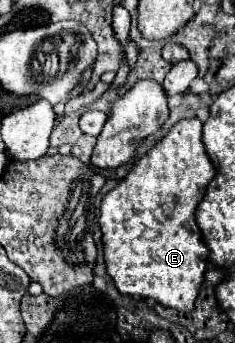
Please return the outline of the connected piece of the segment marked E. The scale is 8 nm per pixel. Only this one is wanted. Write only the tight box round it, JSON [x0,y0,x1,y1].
[100,117,216,311]

